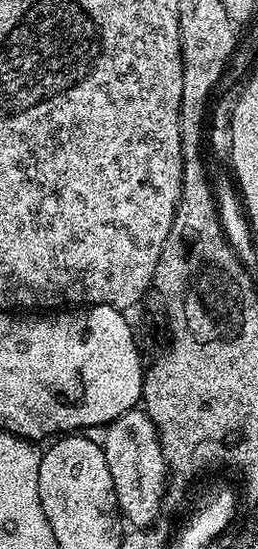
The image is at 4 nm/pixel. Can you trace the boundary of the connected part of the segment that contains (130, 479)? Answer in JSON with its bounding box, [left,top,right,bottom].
[101,408,168,528]

